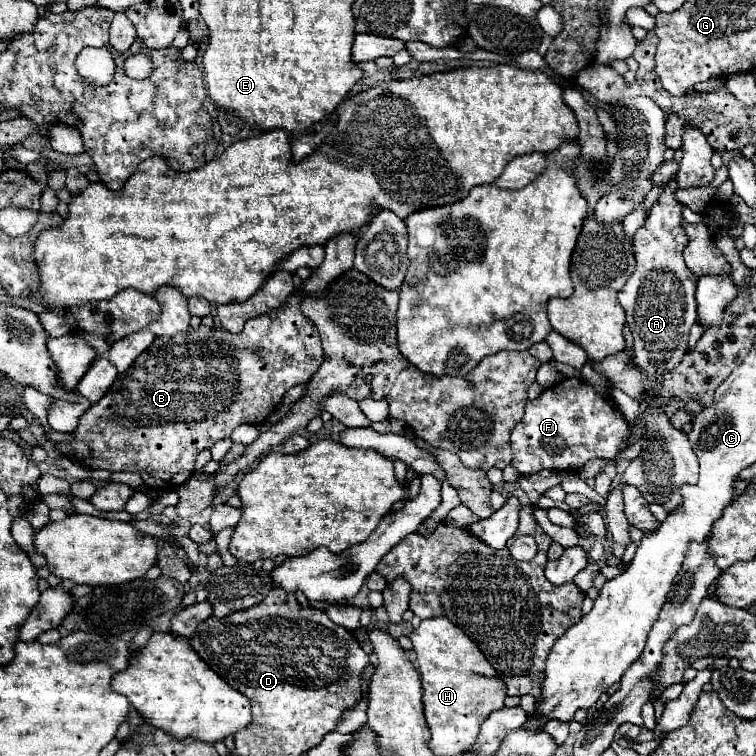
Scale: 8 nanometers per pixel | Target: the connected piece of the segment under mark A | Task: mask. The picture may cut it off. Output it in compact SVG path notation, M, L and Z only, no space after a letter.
M664 189L652 205L644 225L634 233L636 269L618 293L618 301L626 311L628 327L634 335L632 361L654 381L658 373L674 369L682 355L688 351L688 335L694 325L696 313L696 281L698 277L688 271L682 251L688 245L684 233L682 205L676 201L674 191Z

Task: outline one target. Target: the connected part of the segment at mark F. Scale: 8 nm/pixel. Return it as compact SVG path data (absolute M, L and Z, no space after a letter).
M580 377L566 379L550 389L546 389L538 399L526 403L526 413L522 421L512 431L512 451L514 451L514 469L520 475L534 475L542 469L550 471L578 471L590 459L614 459L618 445L626 437L628 425L618 411L606 397L598 395L590 383Z

